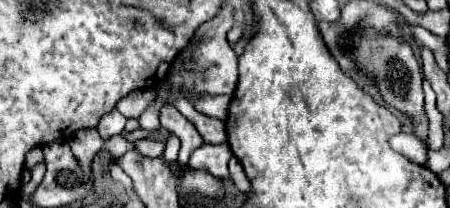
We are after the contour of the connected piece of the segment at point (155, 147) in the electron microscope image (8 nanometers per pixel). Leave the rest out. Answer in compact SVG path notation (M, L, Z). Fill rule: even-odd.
M152 138L140 139L137 140L134 144L135 149L140 154L150 158L161 157L165 149L165 143L156 141Z

